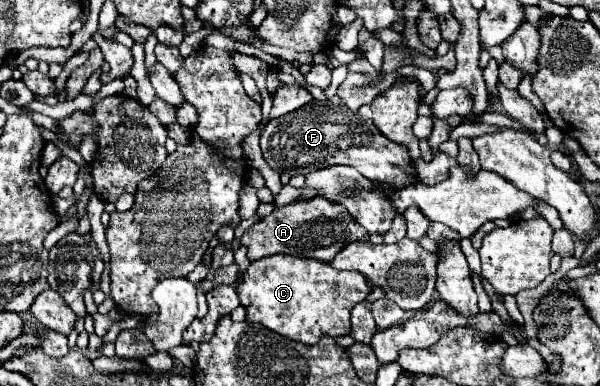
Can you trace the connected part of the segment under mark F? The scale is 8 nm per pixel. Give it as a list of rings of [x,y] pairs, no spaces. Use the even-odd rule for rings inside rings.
[[[312,100],[288,116],[270,120],[260,136],[260,148],[266,164],[278,174],[288,172],[296,176],[332,164],[348,164],[356,166],[356,170],[372,182],[388,184],[392,190],[420,182],[416,168],[412,168],[408,148],[380,134],[372,120],[364,120],[358,112],[332,100]]]

